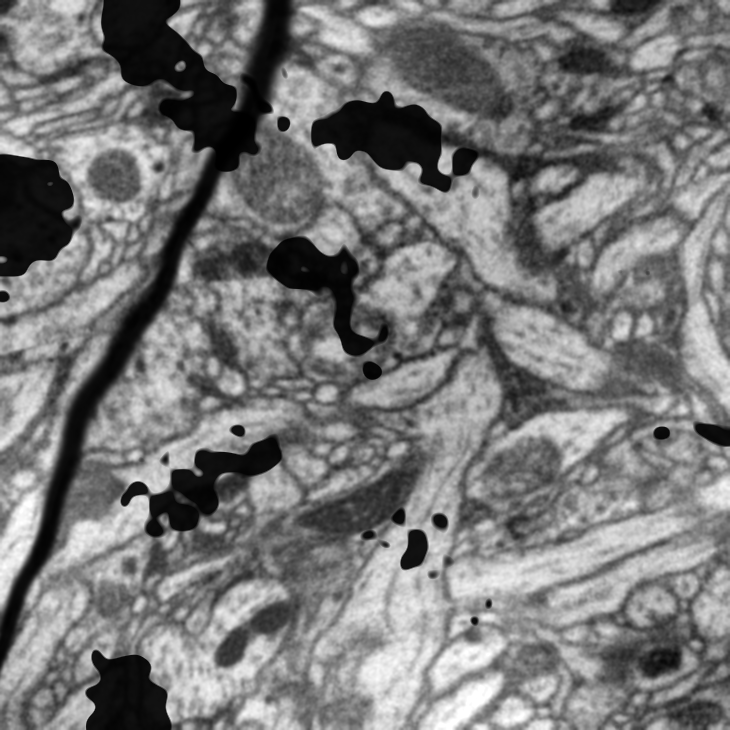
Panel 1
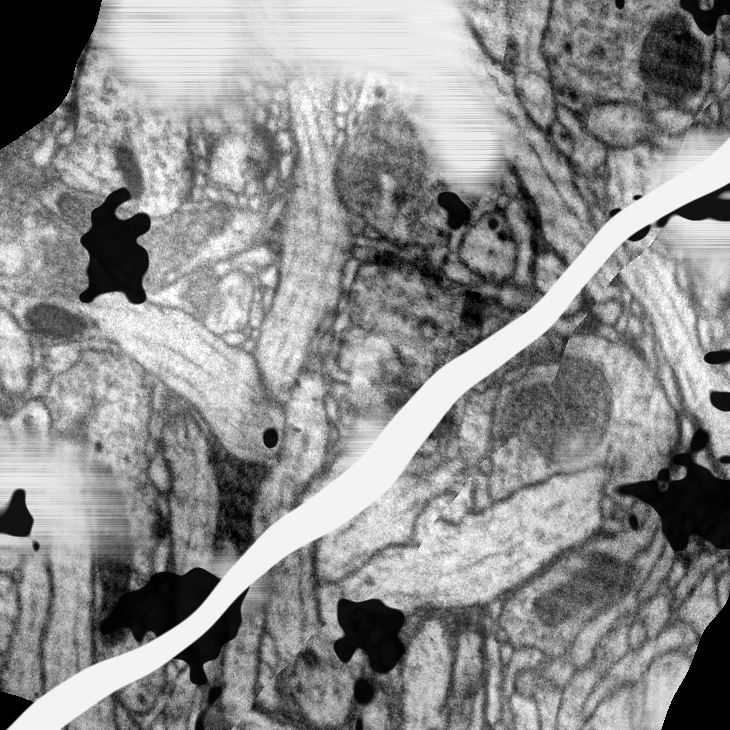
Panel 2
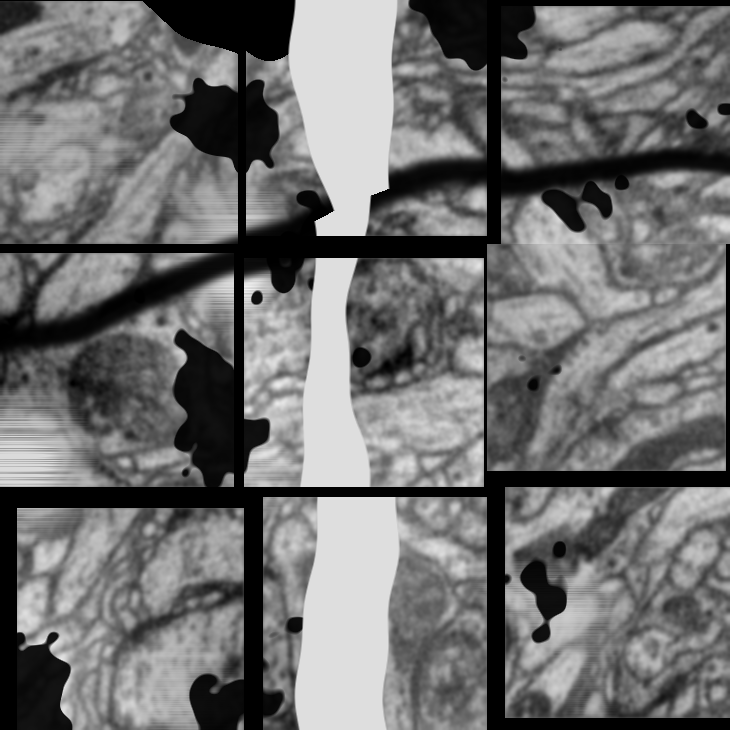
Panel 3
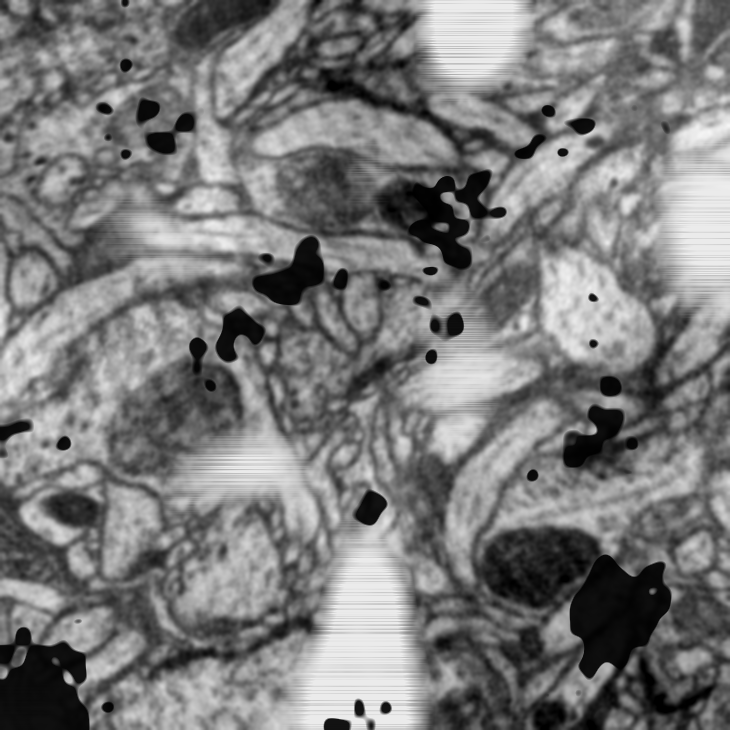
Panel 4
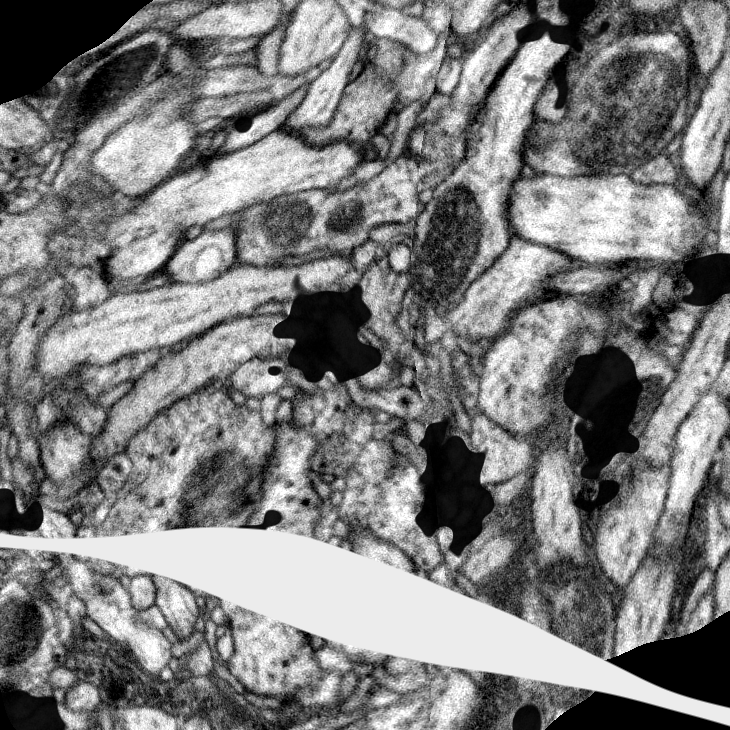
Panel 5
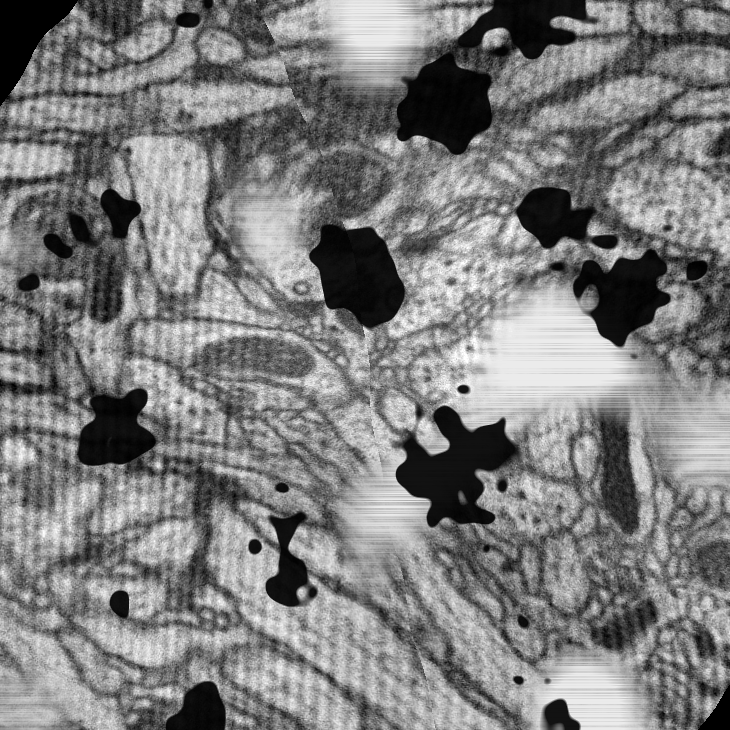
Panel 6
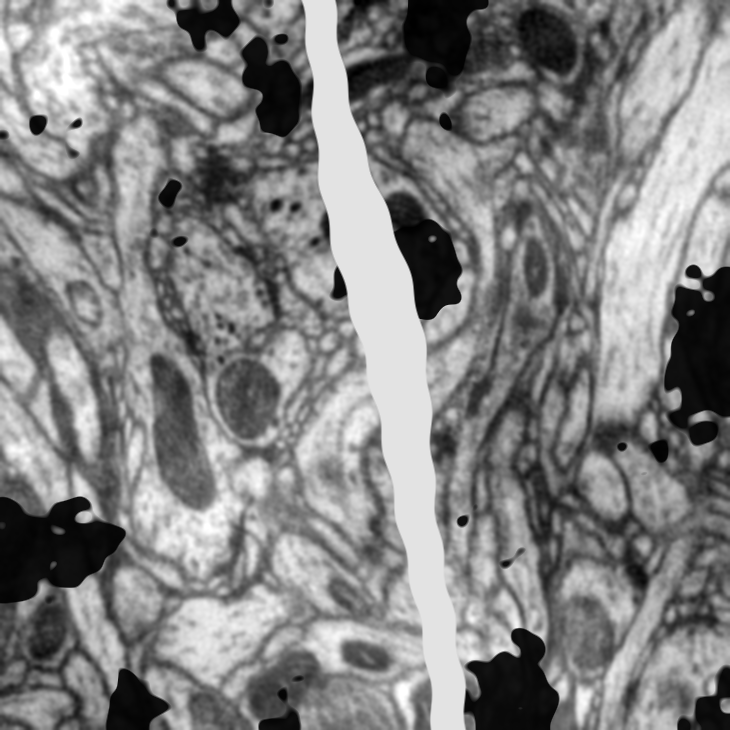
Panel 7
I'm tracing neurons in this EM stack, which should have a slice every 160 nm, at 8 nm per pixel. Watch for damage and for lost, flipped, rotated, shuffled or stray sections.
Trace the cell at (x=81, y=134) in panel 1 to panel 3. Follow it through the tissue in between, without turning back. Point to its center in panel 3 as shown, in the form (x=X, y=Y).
(x=54, y=188)

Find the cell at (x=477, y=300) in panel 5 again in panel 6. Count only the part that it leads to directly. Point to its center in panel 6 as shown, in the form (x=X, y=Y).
(x=220, y=299)

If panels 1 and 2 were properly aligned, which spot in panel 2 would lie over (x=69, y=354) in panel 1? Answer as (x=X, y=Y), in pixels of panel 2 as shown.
(x=494, y=52)

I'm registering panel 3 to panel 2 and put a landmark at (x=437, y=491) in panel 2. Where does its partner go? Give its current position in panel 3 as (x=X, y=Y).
(x=439, y=212)

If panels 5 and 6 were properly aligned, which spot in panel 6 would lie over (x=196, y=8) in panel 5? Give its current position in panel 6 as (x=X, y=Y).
(x=103, y=714)

